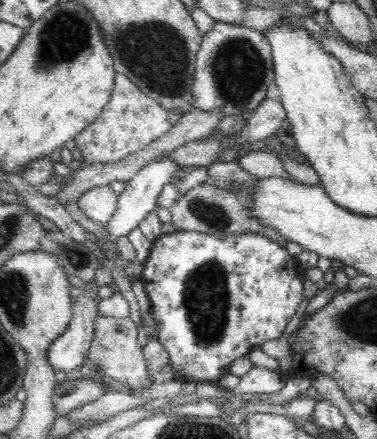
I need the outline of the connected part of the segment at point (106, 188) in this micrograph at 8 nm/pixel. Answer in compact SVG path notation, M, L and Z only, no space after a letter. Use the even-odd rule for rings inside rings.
M102 185L83 192L77 203L82 214L98 224L106 225L116 212L118 198L110 185Z

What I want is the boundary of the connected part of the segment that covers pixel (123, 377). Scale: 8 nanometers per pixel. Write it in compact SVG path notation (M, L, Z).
M101 316L95 320L94 338L88 350L88 357L95 364L96 372L102 372L113 378L116 382L128 385L130 390L146 389L153 384L143 350L138 345L136 337L139 328L134 325L130 317L116 318L114 316Z

